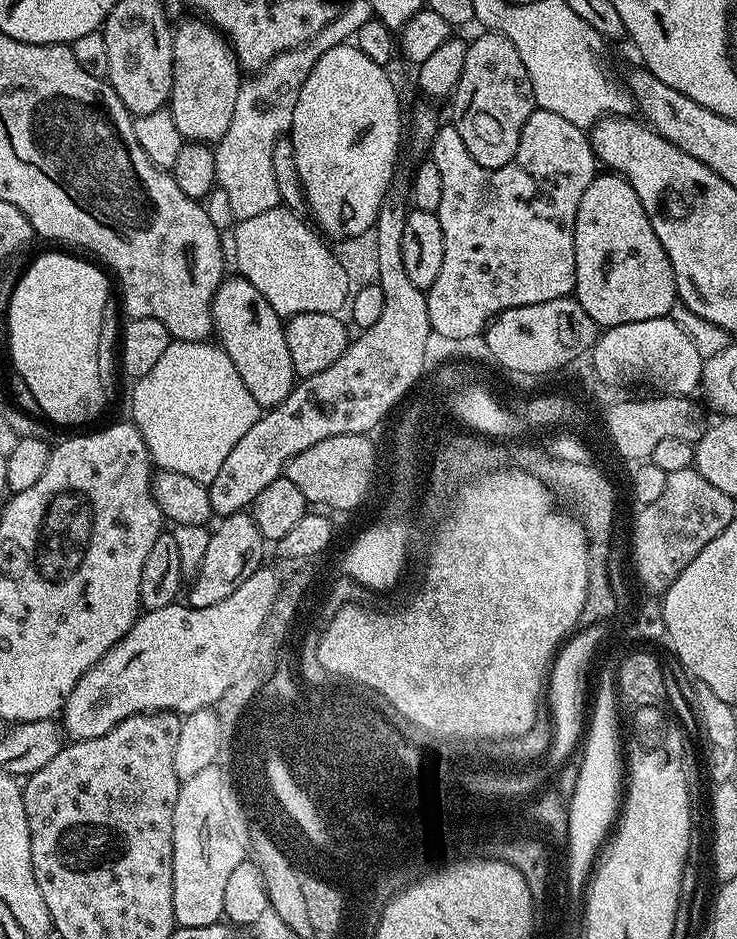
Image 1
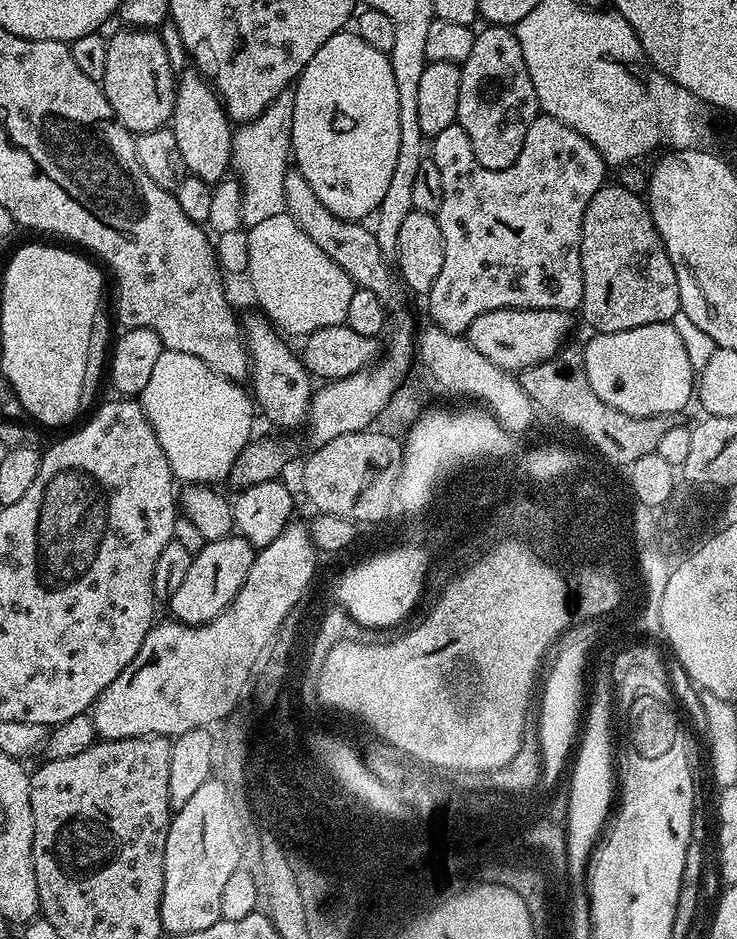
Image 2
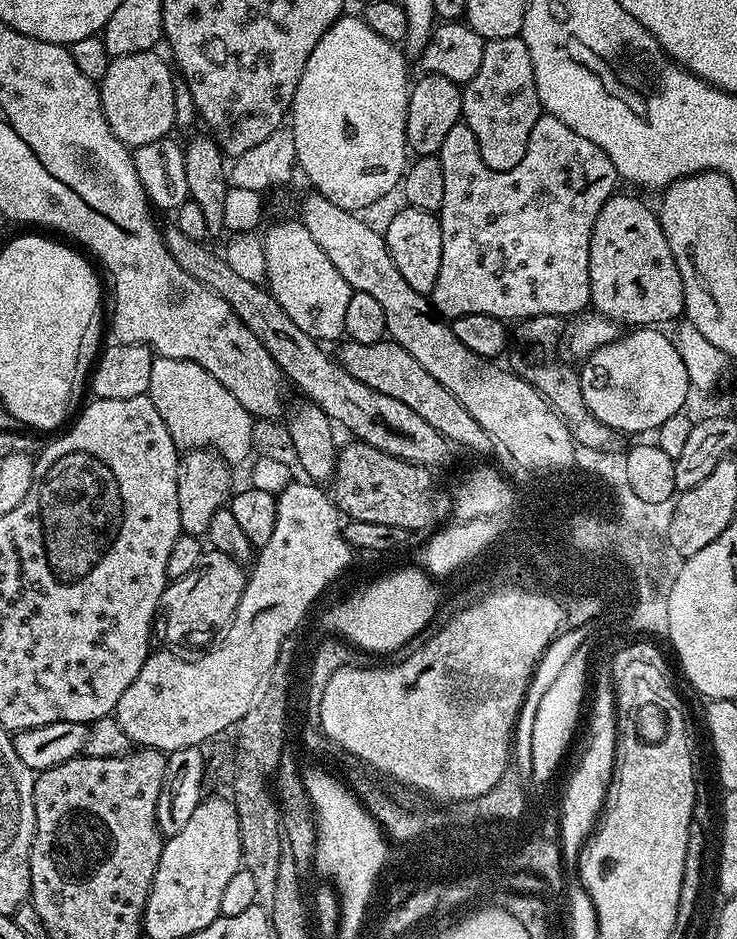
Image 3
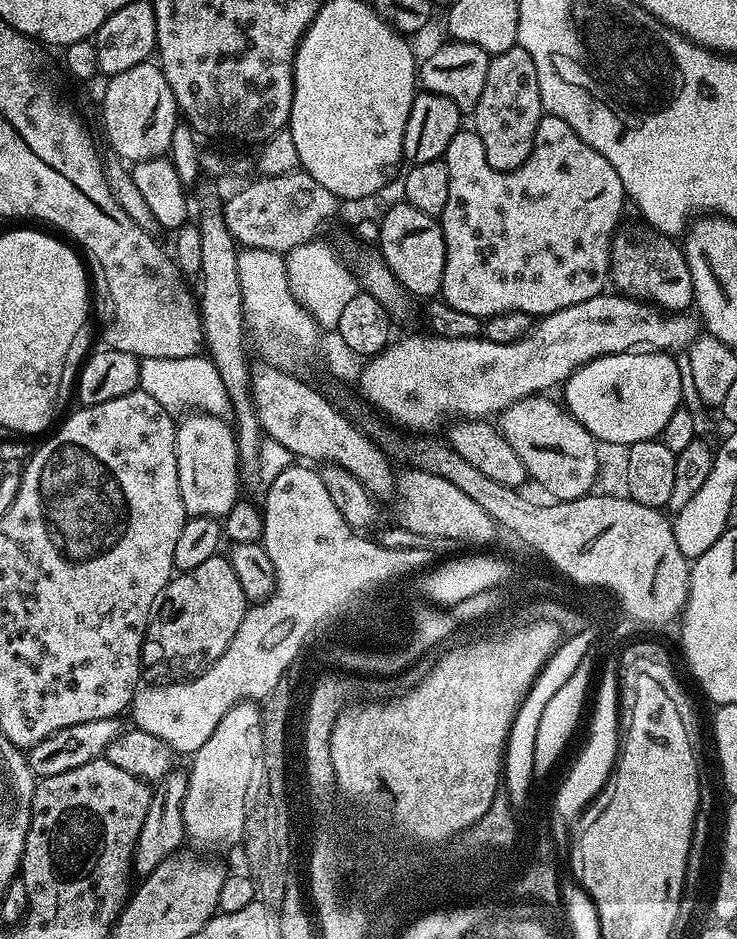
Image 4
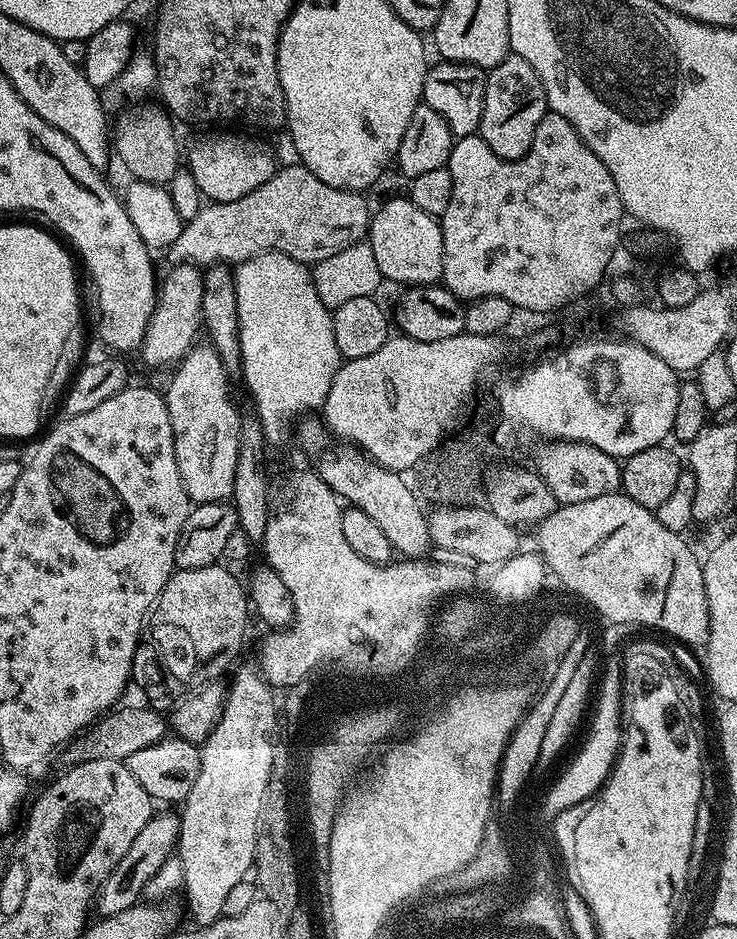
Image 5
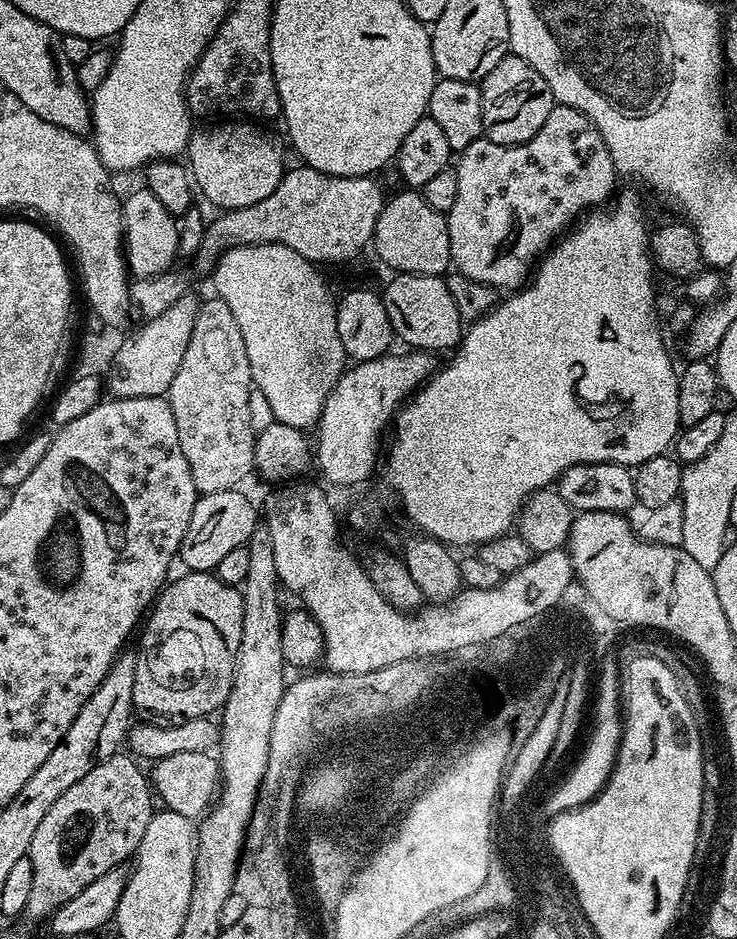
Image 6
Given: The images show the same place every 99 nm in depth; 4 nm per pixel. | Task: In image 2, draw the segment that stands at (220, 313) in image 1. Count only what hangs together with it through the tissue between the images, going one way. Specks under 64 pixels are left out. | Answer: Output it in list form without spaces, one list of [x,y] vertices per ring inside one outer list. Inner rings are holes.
[[[255,315],[244,320],[253,401],[257,409],[261,409],[274,425],[280,428],[301,427],[307,419],[308,406],[314,391],[313,379],[305,369],[303,359],[292,352],[272,322],[263,315]]]

